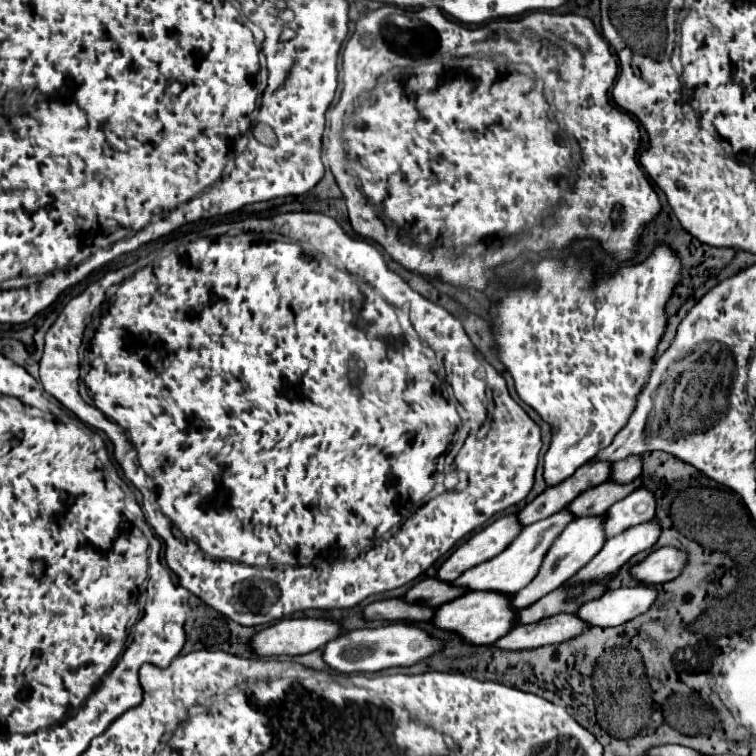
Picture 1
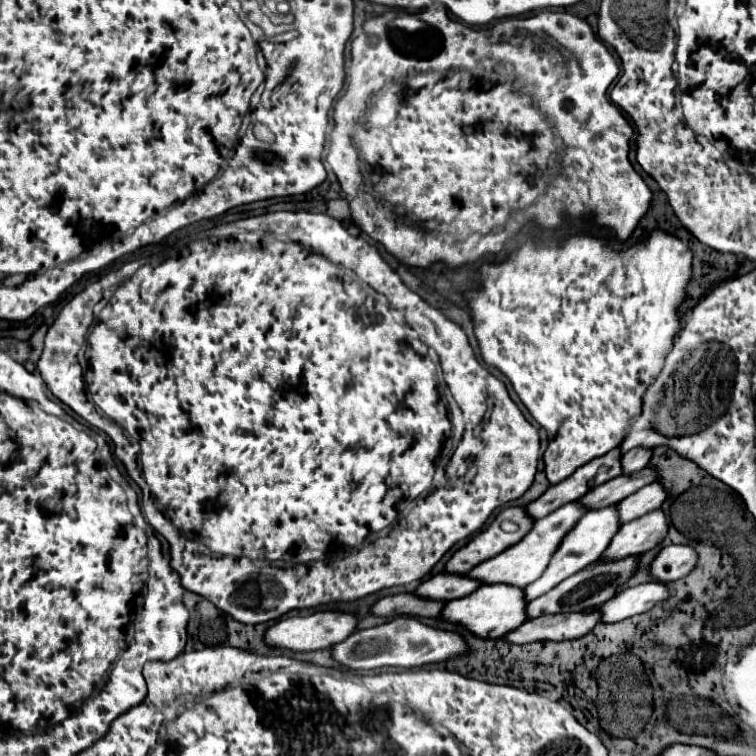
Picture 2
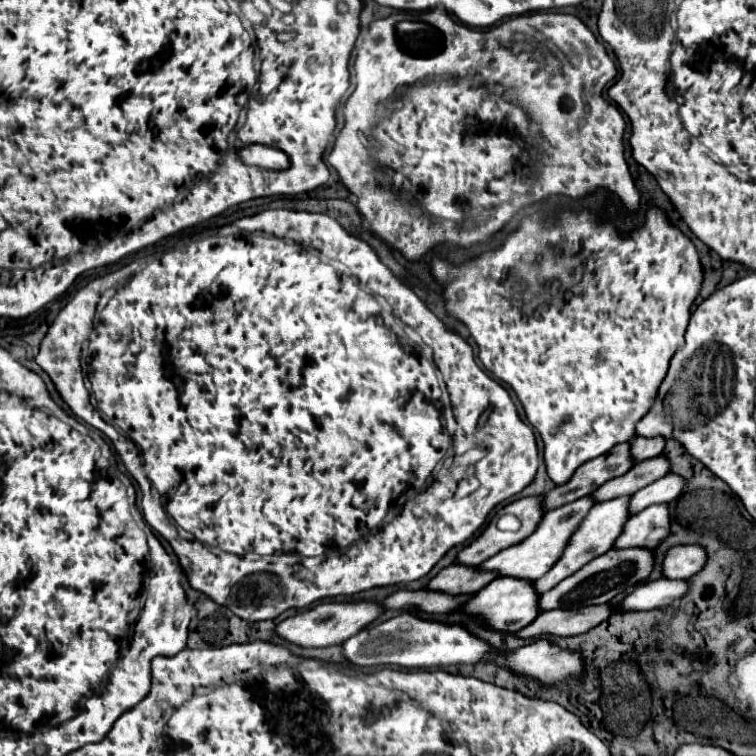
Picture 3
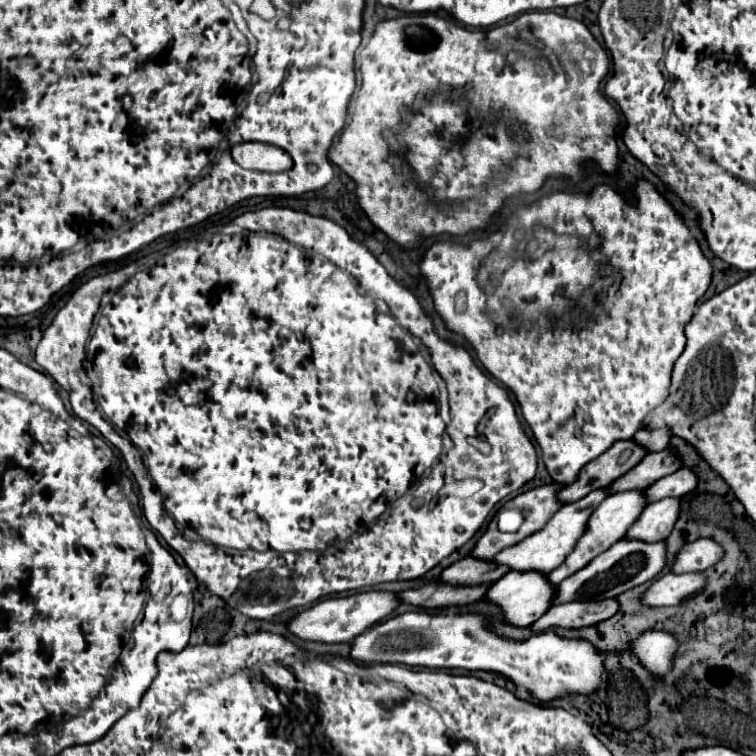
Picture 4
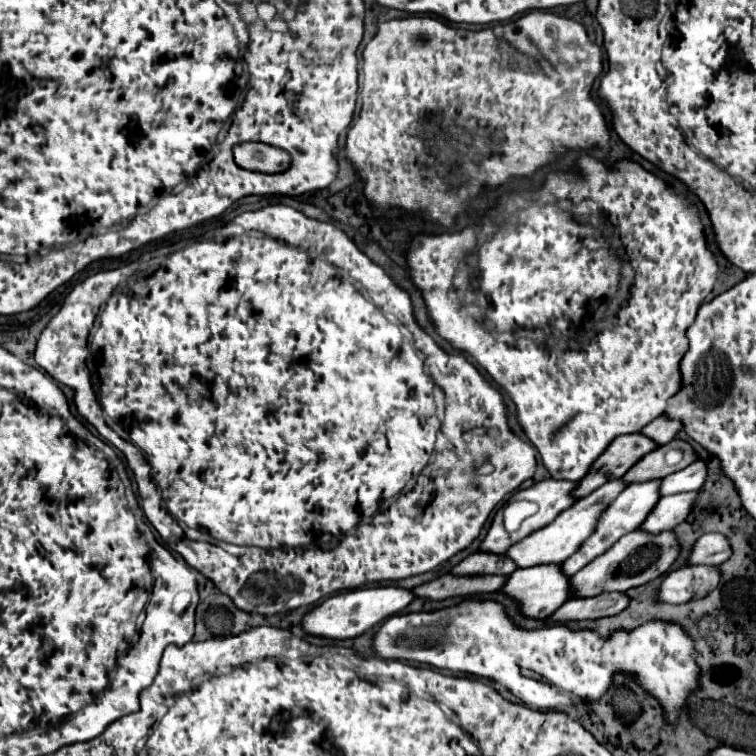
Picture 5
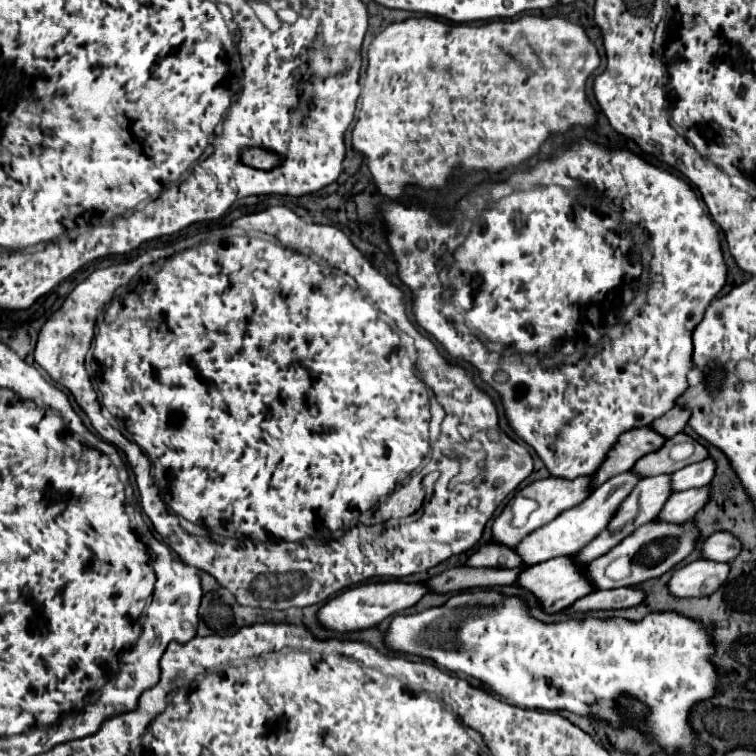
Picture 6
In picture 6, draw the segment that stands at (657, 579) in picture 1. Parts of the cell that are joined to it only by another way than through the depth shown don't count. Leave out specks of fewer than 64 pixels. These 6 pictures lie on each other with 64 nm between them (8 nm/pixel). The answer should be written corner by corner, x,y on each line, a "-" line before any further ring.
716,532
710,538
706,538
702,550
704,558
708,560
732,562
740,554
740,540
736,540
730,532

